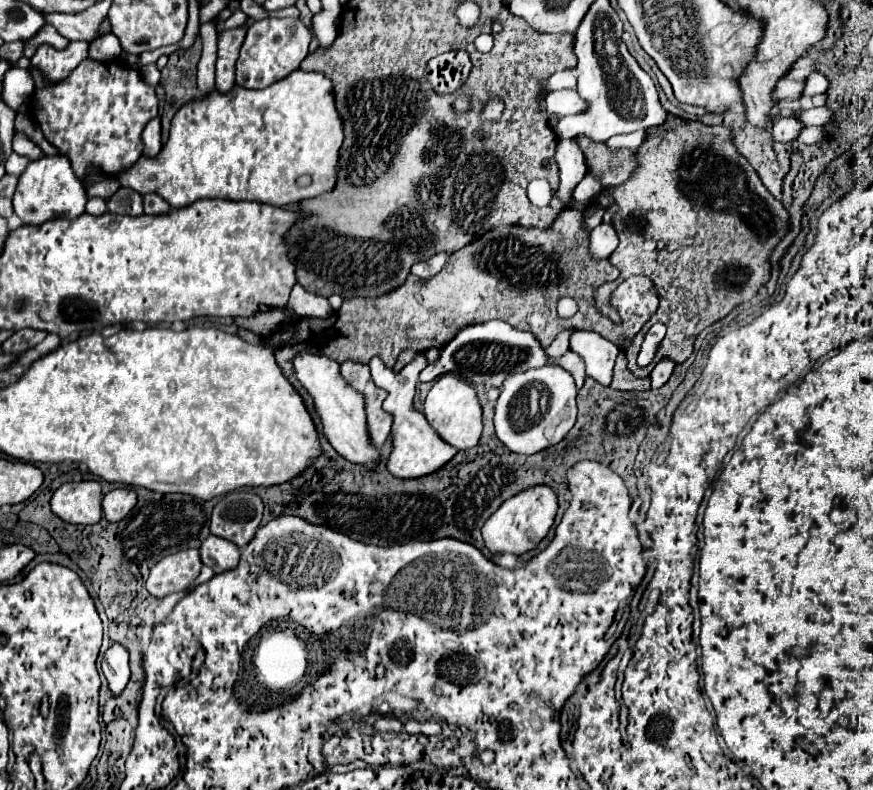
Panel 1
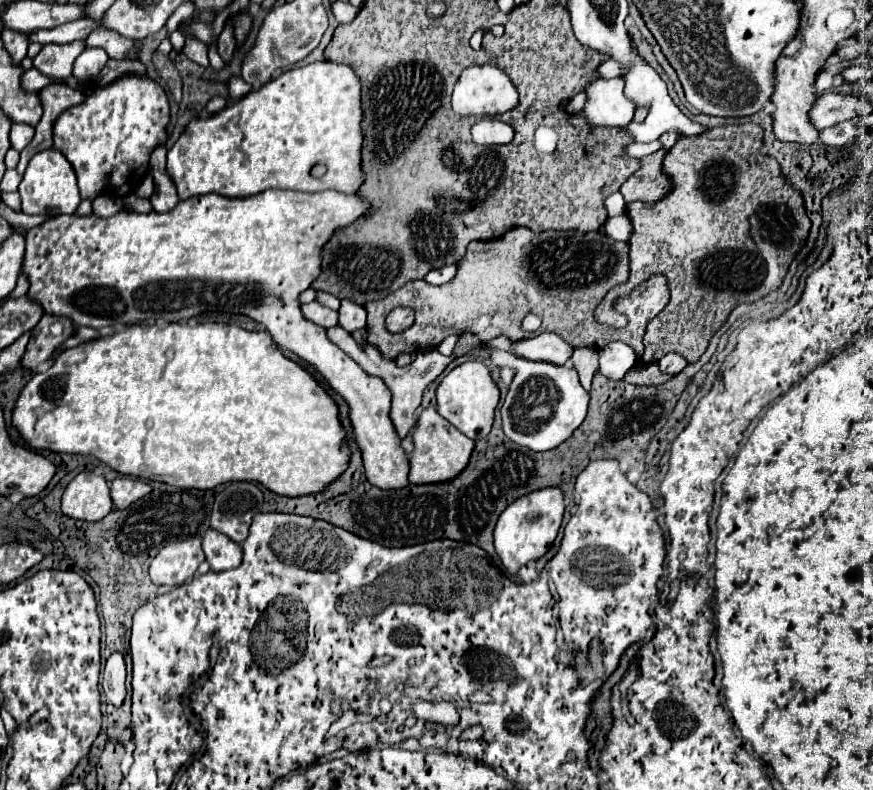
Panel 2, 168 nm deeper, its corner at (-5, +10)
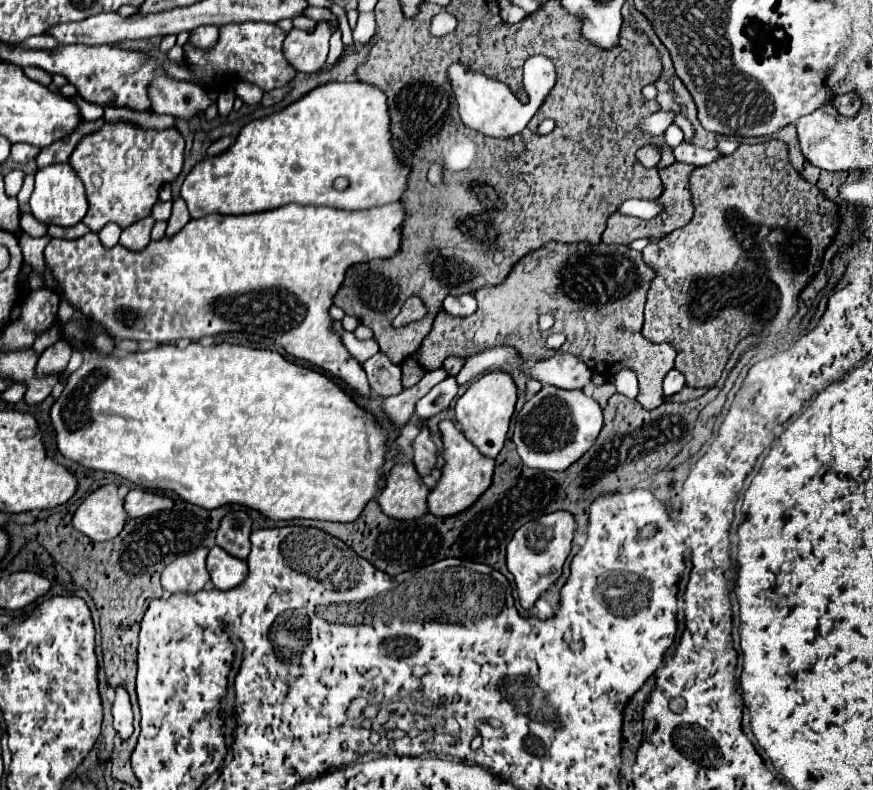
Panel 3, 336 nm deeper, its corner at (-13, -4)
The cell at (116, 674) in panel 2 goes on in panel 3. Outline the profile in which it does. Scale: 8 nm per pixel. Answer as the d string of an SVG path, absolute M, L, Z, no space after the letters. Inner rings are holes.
M118 686L114 692L114 704L112 704L112 716L114 716L114 728L122 738L128 738L132 734L132 706L130 698L124 686Z

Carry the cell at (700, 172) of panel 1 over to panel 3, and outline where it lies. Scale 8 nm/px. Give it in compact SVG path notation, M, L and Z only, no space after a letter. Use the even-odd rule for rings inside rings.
M768 140L762 144L740 144L738 150L730 156L722 156L706 166L698 166L694 168L692 176L690 176L690 192L692 192L692 204L694 204L694 216L692 220L682 226L680 230L674 230L666 236L662 236L658 242L650 242L644 250L642 250L642 258L644 262L656 272L650 290L648 290L648 300L646 300L646 310L644 310L644 324L642 324L642 336L646 336L650 342L666 342L670 346L674 346L676 354L676 368L686 376L686 384L694 386L694 388L710 388L716 384L716 380L720 378L728 356L732 354L734 346L746 338L748 334L778 334L782 332L790 318L796 314L798 310L798 294L802 292L802 288L814 278L816 274L816 266L820 266L818 262L818 248L820 248L820 260L824 256L826 246L830 244L830 240L834 238L836 226L838 226L838 208L836 204L832 204L824 194L820 194L810 182L806 182L788 162L788 150L786 144L780 140Z

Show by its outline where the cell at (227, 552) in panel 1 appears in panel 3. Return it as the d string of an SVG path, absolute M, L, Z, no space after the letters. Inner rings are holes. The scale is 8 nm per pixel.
M214 546L208 554L208 572L218 590L230 590L248 576L248 564Z

